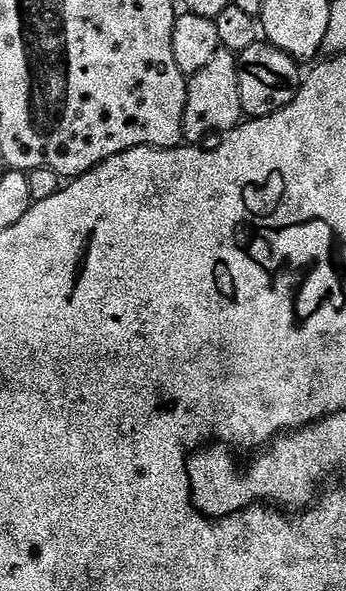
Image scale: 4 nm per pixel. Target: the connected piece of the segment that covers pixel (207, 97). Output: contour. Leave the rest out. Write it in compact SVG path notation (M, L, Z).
M220 49L213 53L209 65L196 75L190 76L185 101L185 117L183 118L183 138L188 144L199 145L206 135L214 131L226 133L244 122L245 116L241 105L241 89L239 88L239 60L231 51Z

